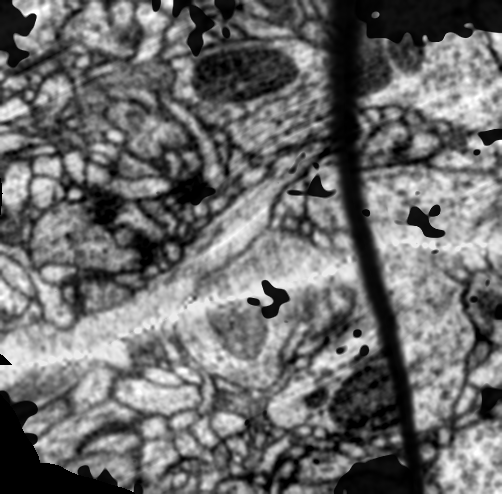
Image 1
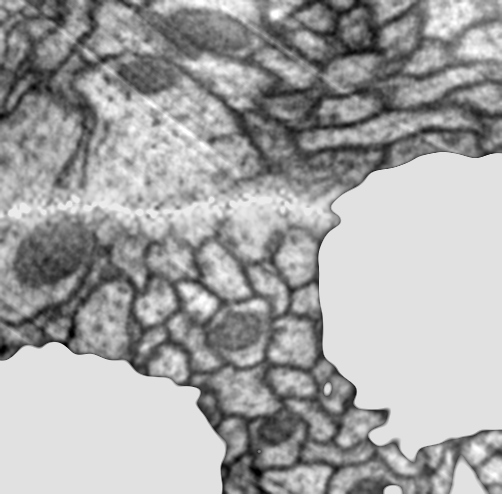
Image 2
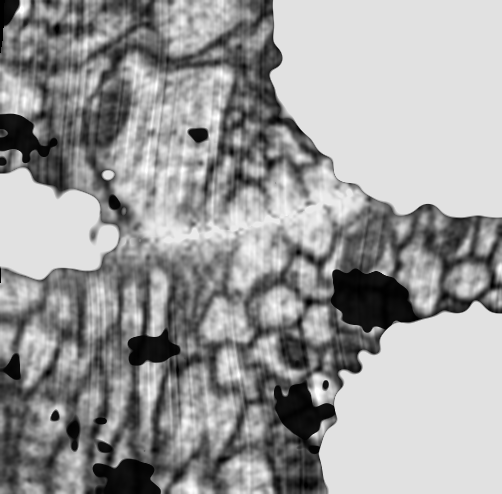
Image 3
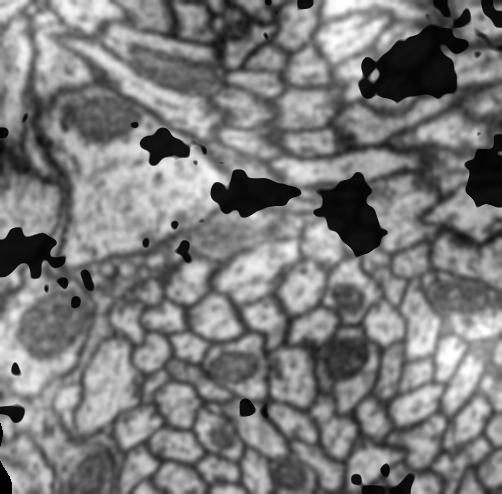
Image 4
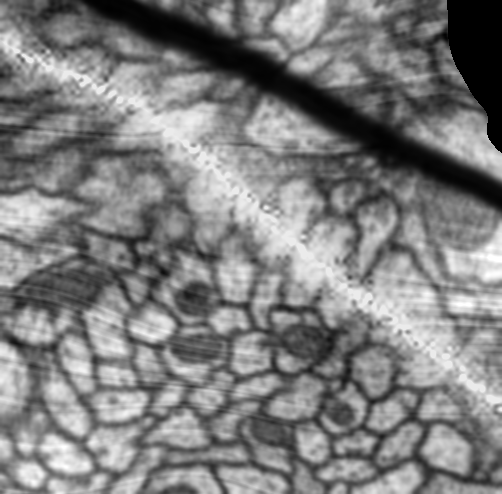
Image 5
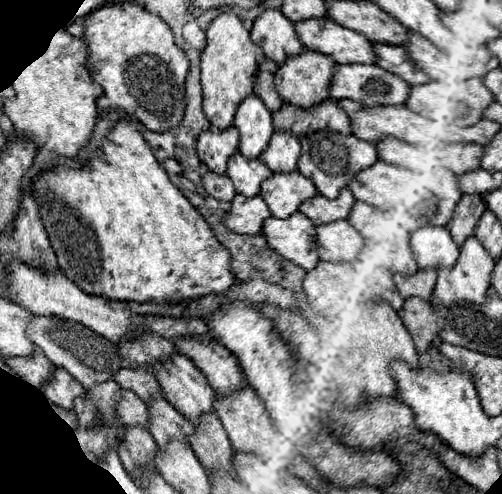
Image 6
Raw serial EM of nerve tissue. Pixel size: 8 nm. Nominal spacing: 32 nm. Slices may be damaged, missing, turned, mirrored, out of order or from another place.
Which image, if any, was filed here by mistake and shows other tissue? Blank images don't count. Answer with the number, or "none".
1

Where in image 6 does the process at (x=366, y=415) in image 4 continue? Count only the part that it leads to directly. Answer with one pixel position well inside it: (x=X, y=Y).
(x=480, y=180)

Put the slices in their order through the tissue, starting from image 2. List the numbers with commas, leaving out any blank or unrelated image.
2, 3, 4, 5, 6

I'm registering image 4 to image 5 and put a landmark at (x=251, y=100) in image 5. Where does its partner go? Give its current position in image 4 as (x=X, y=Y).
(x=218, y=160)

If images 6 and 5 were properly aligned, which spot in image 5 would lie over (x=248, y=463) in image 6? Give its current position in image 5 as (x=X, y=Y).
(x=105, y=65)

